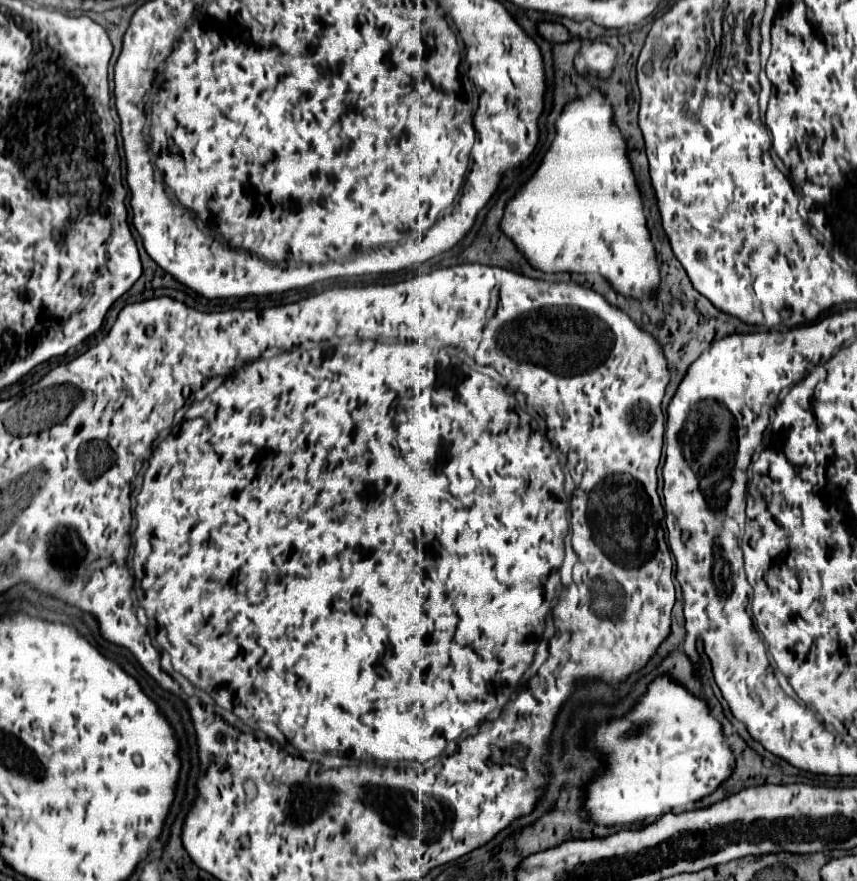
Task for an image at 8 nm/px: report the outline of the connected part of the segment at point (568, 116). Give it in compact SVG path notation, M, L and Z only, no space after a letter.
M591 91L587 93L587 97L583 99L577 99L577 101L571 101L567 103L567 107L563 109L563 113L559 115L557 119L557 135L555 135L555 141L551 145L551 149L545 153L539 169L535 171L535 175L521 187L521 191L507 203L507 209L505 209L505 215L501 219L501 229L507 237L513 239L513 243L519 247L519 251L529 259L529 263L543 271L543 273L559 273L559 271L567 271L567 273L599 273L603 275L607 281L611 281L611 285L621 293L621 295L627 295L627 297L637 297L637 299L643 299L643 297L649 297L651 291L657 287L659 283L659 267L657 267L657 261L655 261L655 249L653 249L653 243L651 243L651 237L649 237L649 231L647 231L647 225L645 225L645 215L643 215L643 205L641 205L641 193L637 189L637 183L635 183L635 177L631 173L631 163L627 159L627 145L625 145L625 137L621 135L621 131L613 125L613 109L611 105L607 103L607 99L603 95L599 95L599 91Z

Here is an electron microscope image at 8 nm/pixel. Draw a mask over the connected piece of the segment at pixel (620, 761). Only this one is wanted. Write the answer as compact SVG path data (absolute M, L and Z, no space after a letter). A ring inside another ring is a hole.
M669 675L655 679L649 685L647 695L641 697L637 707L623 719L611 721L609 725L597 725L593 729L591 747L599 749L607 761L607 769L597 777L585 793L583 813L585 819L595 825L621 825L641 819L659 819L669 811L679 811L687 803L699 801L713 793L729 775L733 765L733 753L721 733L721 723L713 719L707 705L685 691Z

